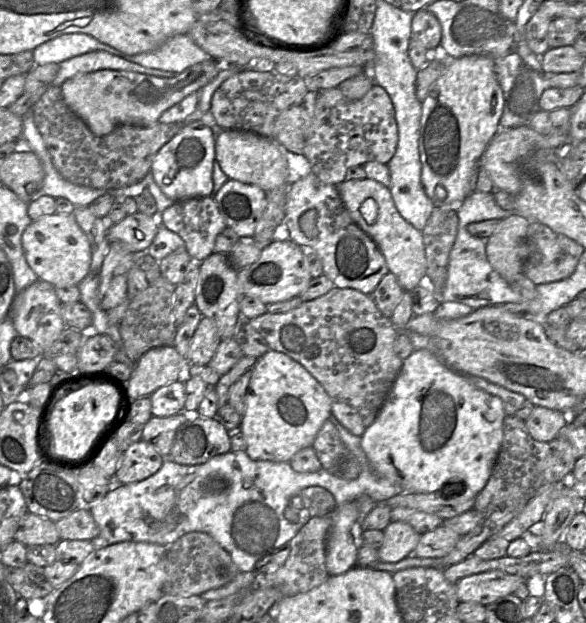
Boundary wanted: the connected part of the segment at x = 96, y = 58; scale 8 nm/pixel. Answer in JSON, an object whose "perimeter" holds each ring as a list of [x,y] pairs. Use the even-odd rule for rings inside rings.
{"perimeter":[[[93,51],[59,63],[58,73],[51,86],[61,87],[66,80],[72,77],[99,70],[131,71],[161,78],[171,78],[177,75],[172,72],[141,66],[106,51]]]}

